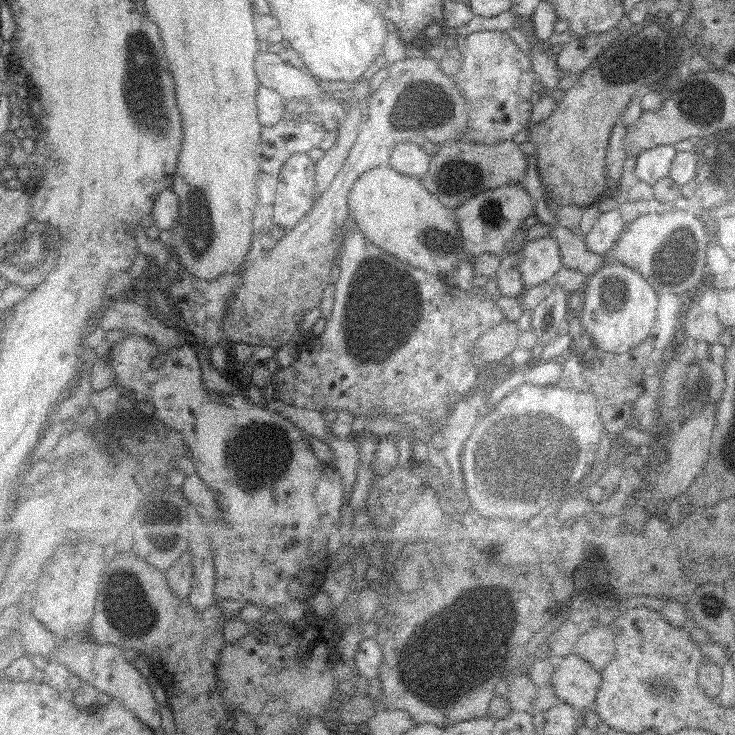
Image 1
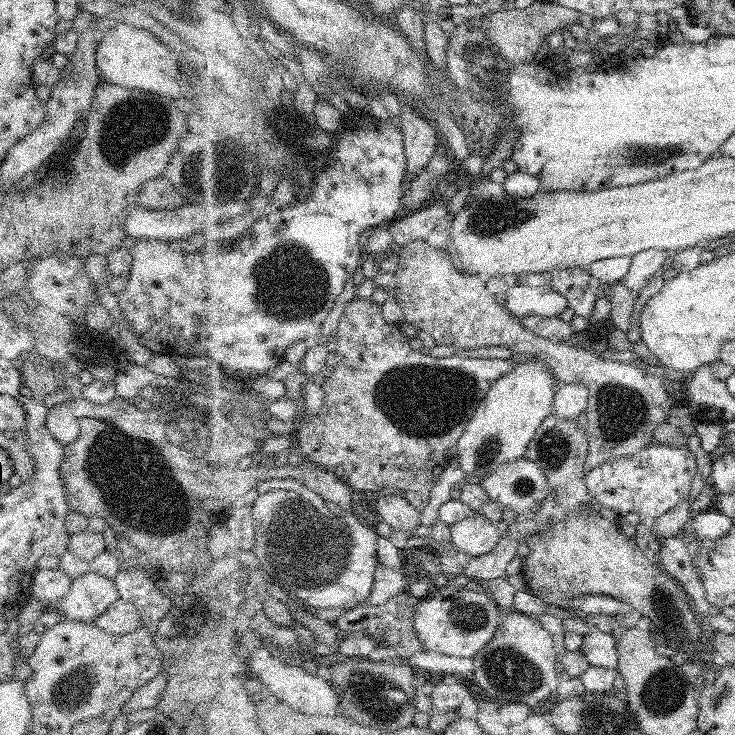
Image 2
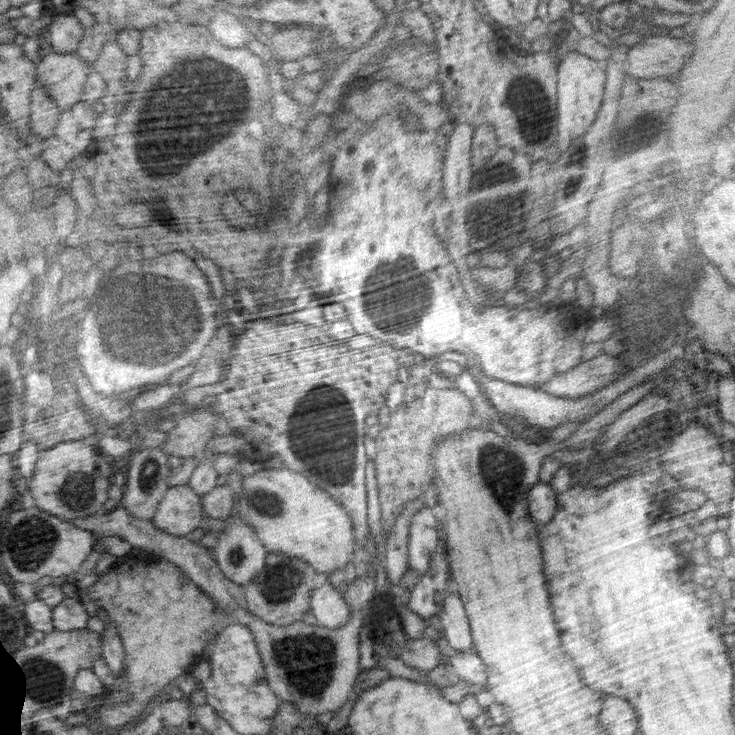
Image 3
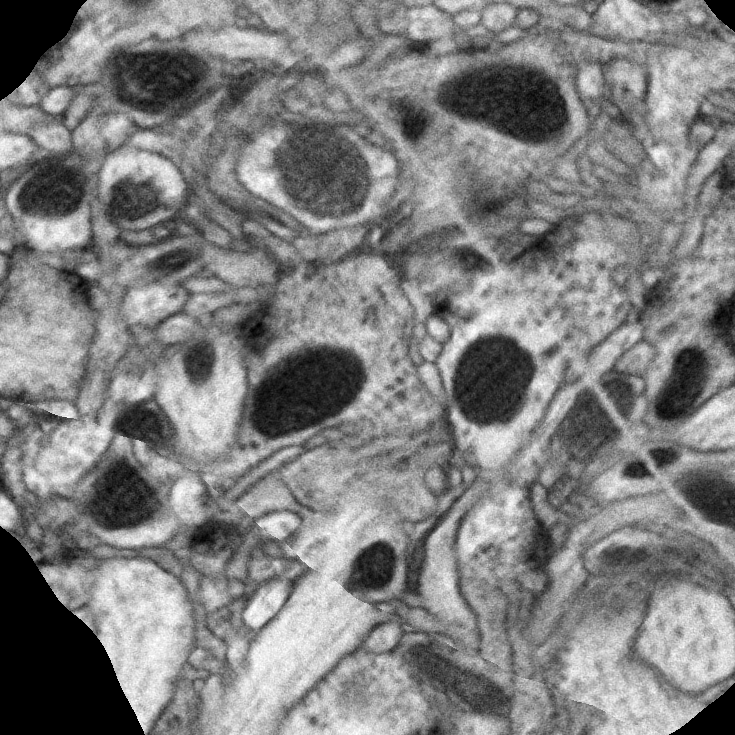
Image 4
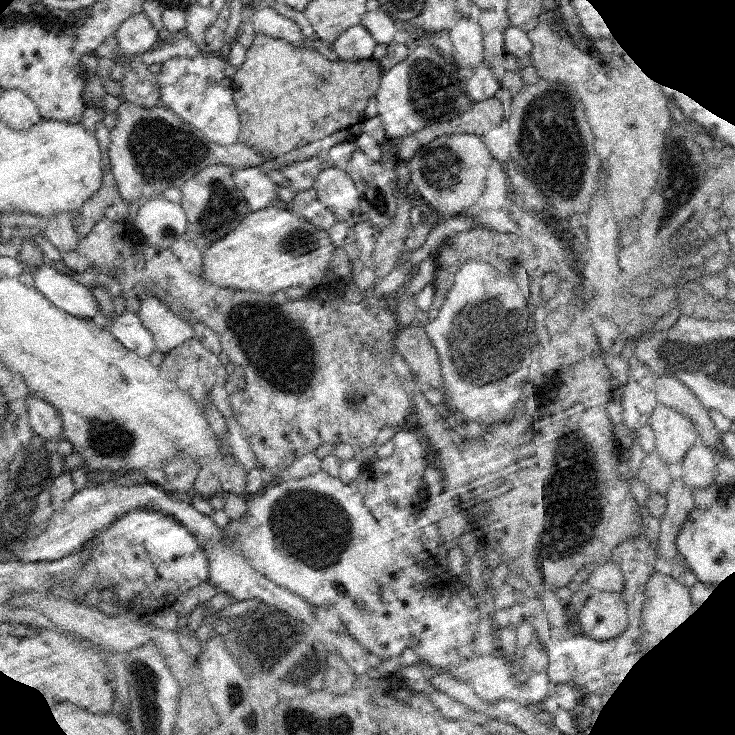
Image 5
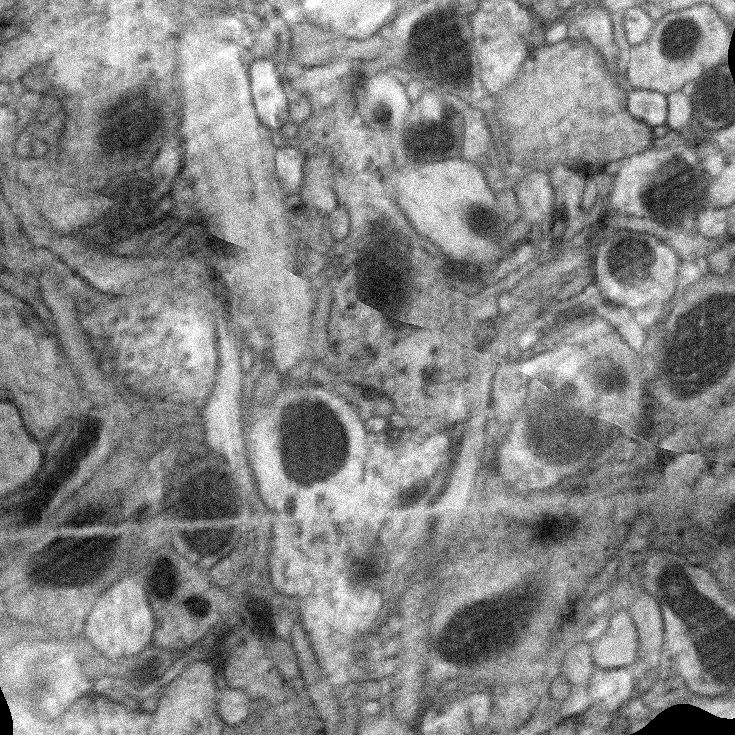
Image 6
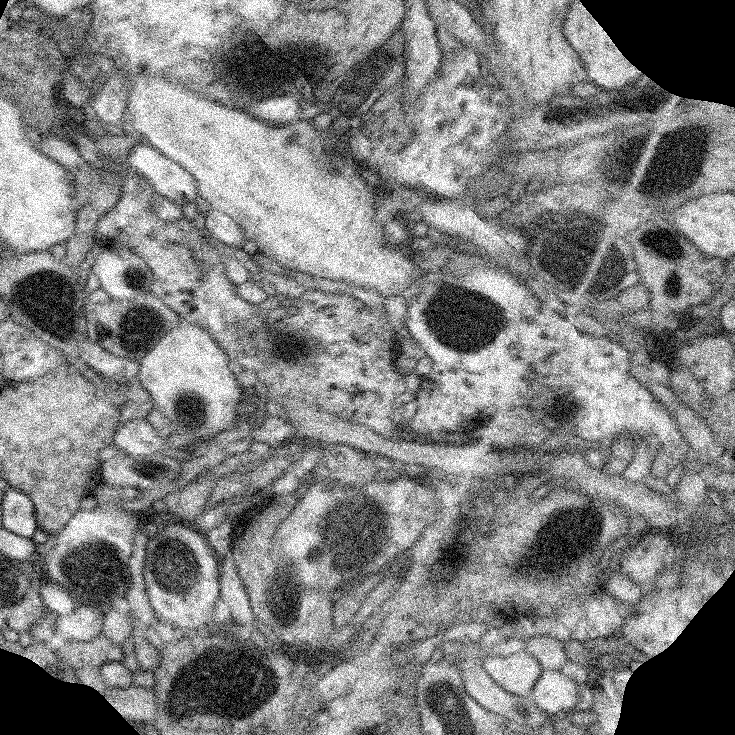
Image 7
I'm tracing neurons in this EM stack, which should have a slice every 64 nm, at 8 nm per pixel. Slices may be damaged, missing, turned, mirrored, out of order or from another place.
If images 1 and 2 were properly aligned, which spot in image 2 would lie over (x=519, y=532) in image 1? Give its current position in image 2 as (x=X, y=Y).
(x=237, y=541)

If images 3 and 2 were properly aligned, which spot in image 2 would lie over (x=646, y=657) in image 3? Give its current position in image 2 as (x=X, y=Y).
(x=698, y=115)

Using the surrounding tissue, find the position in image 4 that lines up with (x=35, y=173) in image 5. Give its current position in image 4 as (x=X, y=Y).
(x=138, y=619)

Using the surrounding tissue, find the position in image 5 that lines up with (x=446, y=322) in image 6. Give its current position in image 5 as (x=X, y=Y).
(x=352, y=339)

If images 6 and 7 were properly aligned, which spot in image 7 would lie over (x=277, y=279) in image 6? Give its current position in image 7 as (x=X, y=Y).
(x=331, y=235)

